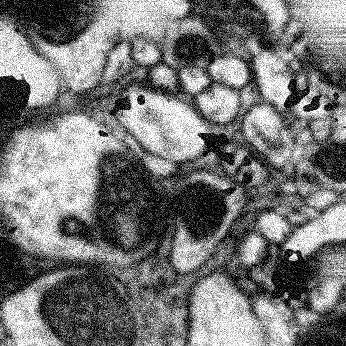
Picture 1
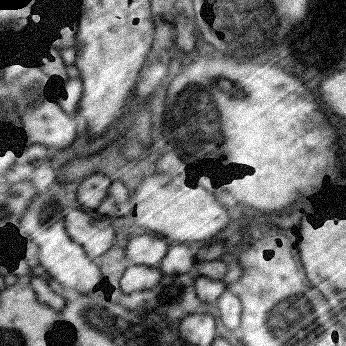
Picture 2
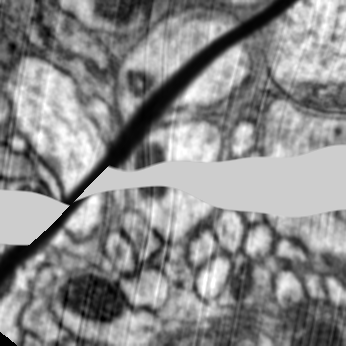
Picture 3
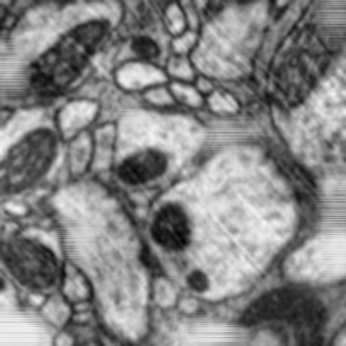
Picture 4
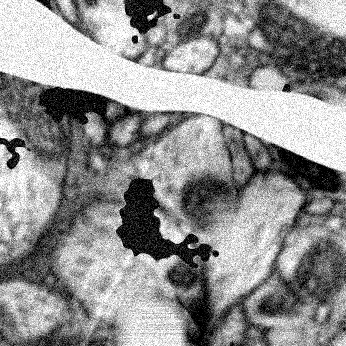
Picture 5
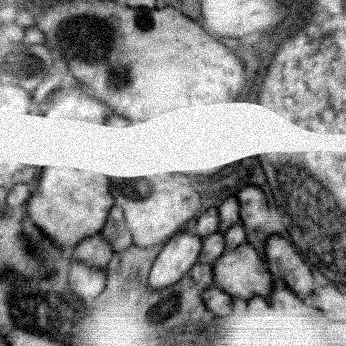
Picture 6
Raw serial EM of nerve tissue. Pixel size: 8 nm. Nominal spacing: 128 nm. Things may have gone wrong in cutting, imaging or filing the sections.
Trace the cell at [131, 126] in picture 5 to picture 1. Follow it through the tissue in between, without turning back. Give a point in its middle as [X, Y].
[192, 81]

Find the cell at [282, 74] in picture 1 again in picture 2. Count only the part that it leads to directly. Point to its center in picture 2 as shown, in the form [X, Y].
[67, 262]

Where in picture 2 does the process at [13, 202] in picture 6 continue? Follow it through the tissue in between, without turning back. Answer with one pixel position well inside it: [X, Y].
[19, 172]

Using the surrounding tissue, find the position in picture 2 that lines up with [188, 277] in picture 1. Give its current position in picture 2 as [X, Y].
[145, 68]

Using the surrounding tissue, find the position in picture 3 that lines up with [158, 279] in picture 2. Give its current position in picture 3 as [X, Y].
[225, 275]

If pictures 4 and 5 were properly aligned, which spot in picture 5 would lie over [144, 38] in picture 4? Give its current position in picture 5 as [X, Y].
[188, 12]

